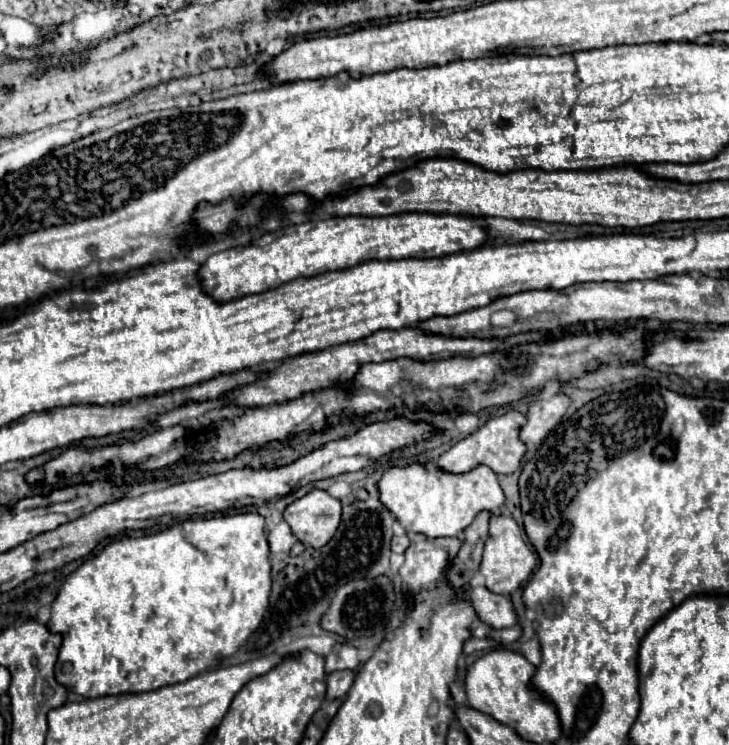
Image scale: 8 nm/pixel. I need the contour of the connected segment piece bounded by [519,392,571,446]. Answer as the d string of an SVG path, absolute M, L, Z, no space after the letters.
M563 392L551 396L549 400L535 400L527 412L527 424L521 428L521 440L525 444L539 446L543 438L562 421L569 404L571 400Z

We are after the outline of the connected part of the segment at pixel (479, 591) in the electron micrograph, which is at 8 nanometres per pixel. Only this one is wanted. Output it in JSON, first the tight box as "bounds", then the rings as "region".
{"bounds":[469,586,517,630],"region":[[[477,586],[477,588],[471,588],[469,598],[473,602],[473,608],[477,610],[479,620],[487,622],[489,626],[499,630],[499,628],[509,628],[517,624],[517,612],[509,596],[493,594],[485,586]]]}

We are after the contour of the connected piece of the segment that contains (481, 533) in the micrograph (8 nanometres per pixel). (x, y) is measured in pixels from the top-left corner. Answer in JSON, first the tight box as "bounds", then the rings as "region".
{"bounds":[447,510,491,588],"region":[[[483,510],[477,514],[473,524],[465,528],[463,546],[461,546],[459,554],[455,556],[455,560],[449,568],[449,574],[447,574],[447,580],[451,586],[461,588],[463,584],[469,584],[475,570],[479,568],[479,562],[483,556],[483,546],[489,536],[489,518],[491,518],[491,512]]]}

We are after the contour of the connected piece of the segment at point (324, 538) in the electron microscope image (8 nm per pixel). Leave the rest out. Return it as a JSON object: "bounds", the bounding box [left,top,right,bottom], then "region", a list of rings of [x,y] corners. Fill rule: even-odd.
{"bounds":[283,488,341,548],"region":[[[313,488],[303,498],[291,502],[283,518],[305,546],[323,548],[339,526],[341,504],[325,490]]]}

